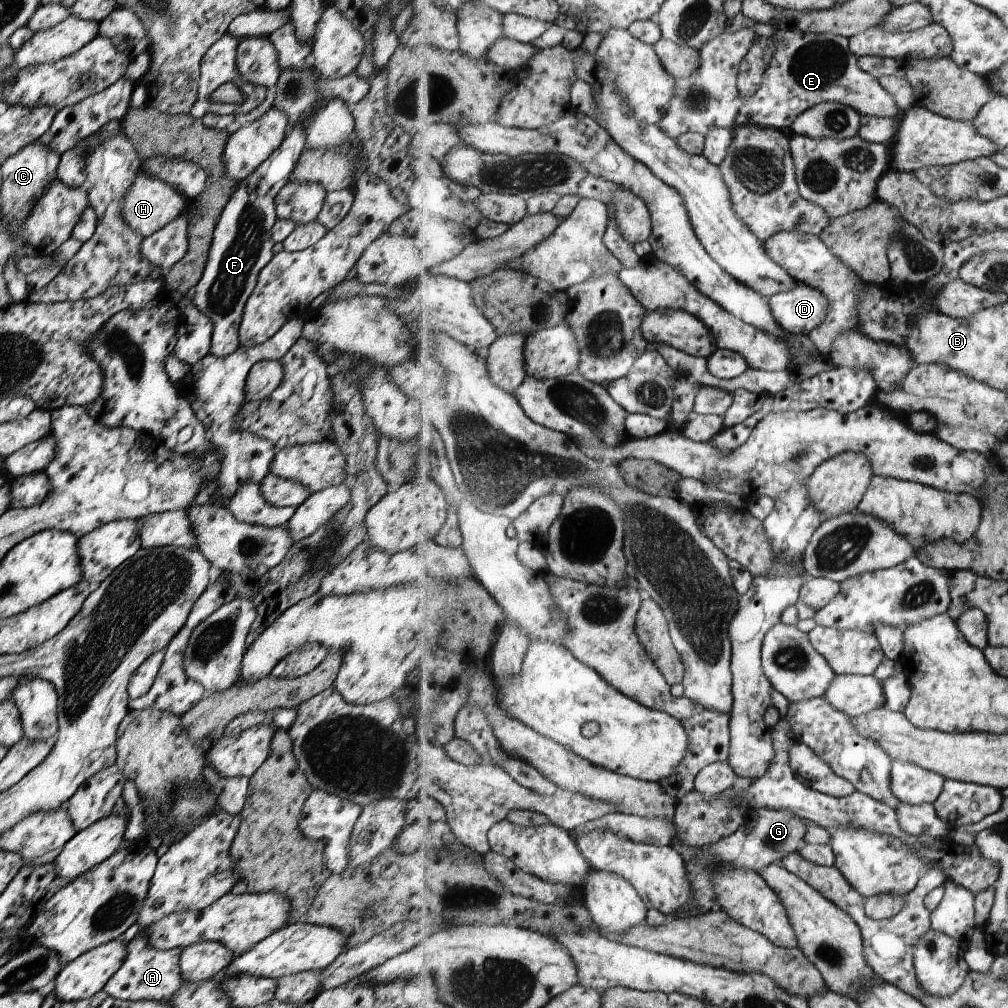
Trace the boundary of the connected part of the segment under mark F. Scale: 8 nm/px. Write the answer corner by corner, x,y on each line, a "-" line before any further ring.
295,122
287,128
283,142
271,152
264,162
243,180
237,182
236,188
219,214
212,233
211,244
207,254
201,278
191,295
191,303
199,313
205,314
212,324
209,354
223,358
235,352
238,345
238,327
243,315
247,298
256,284
259,270
271,260
274,245
269,238
269,230
275,220
273,200
287,180
304,150
305,122

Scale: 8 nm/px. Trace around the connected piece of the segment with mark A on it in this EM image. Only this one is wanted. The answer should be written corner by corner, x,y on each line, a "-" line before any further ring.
145,926
127,943
127,952
122,965
115,974
104,984
102,988
108,995
122,1001
163,1001
168,999
175,989
183,982
178,969
178,960
182,949
153,948
148,943

